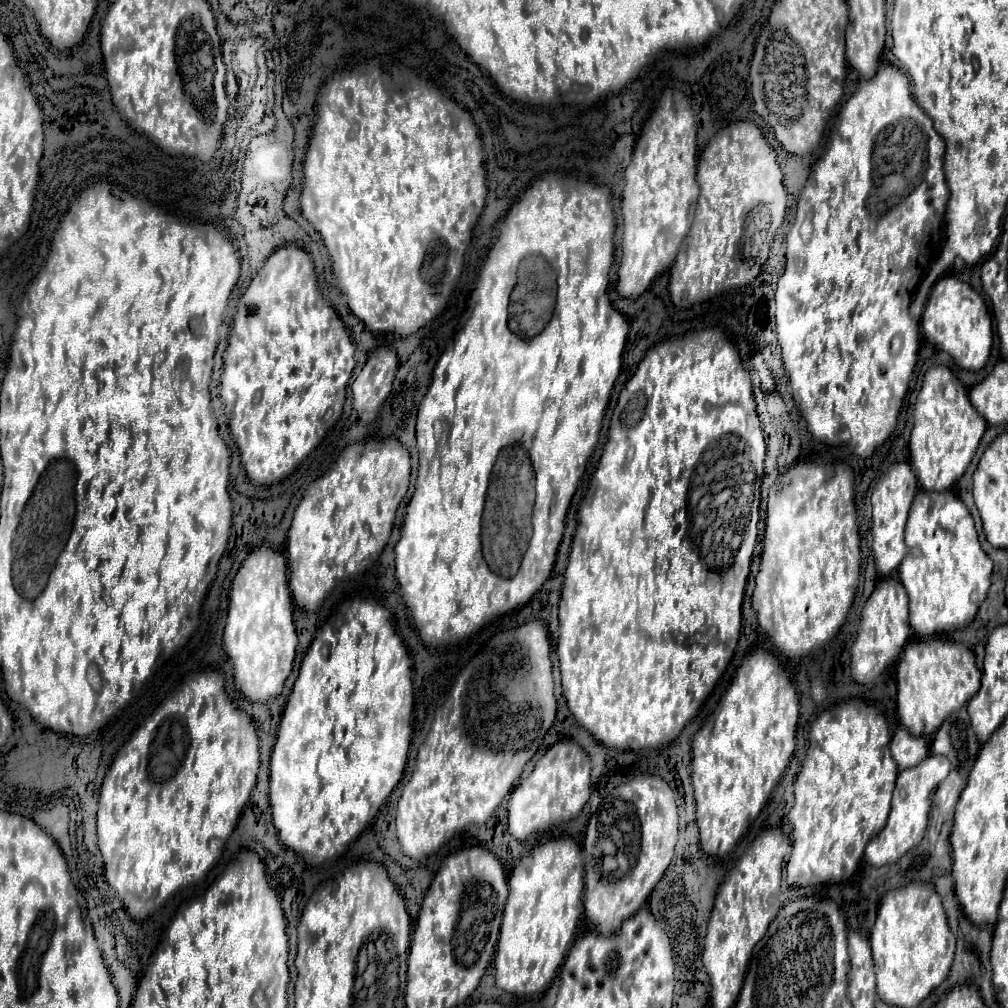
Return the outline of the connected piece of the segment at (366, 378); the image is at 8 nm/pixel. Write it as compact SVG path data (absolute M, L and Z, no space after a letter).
M392 345L376 347L352 383L352 399L358 417L364 423L376 419L384 399L392 391L392 381L398 369L398 355Z

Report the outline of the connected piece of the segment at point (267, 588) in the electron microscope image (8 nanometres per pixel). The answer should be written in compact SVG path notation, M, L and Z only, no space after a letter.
M260 545L238 567L230 591L224 649L234 665L236 689L240 689L252 701L270 701L278 697L292 671L296 643L298 637L292 619L286 557L280 549Z

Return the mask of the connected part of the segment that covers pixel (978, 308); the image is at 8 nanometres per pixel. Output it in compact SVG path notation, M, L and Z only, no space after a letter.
M954 275L940 277L928 295L920 327L924 337L936 349L950 353L962 369L978 371L986 365L992 347L992 321L984 299L968 283Z

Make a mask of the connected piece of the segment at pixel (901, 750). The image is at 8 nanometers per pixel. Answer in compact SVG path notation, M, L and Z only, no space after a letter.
M904 727L896 729L892 741L890 741L892 757L898 763L898 769L906 769L912 765L918 765L930 751L930 743L926 737L910 735Z

